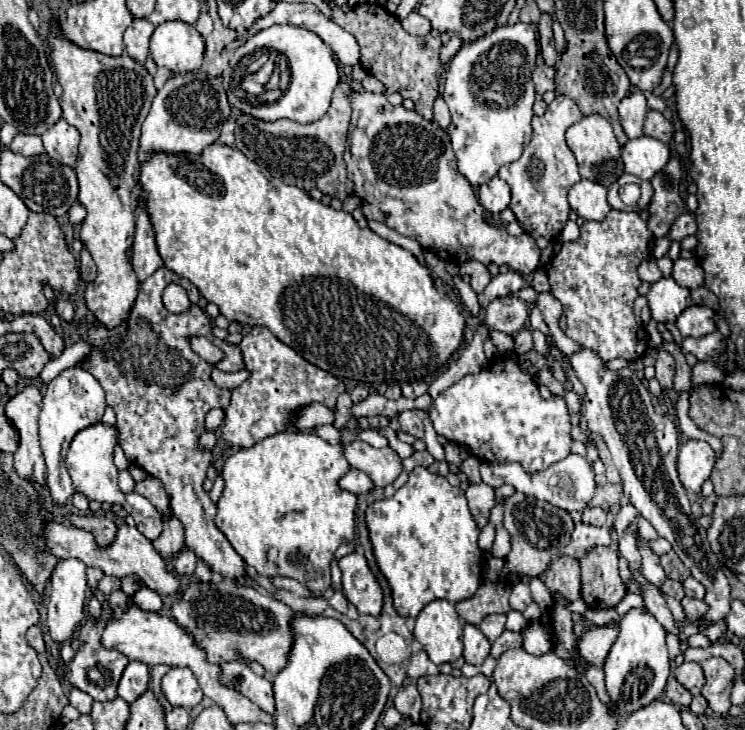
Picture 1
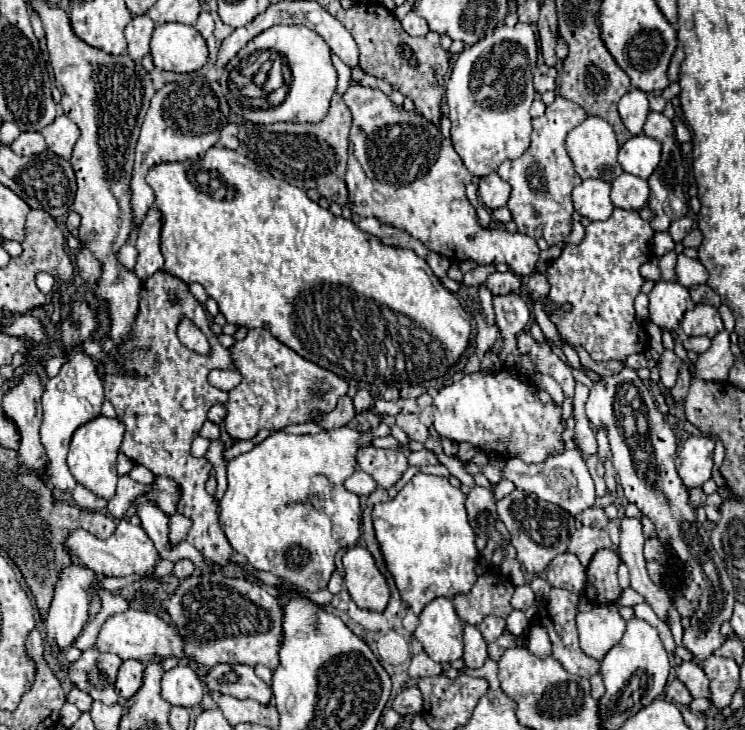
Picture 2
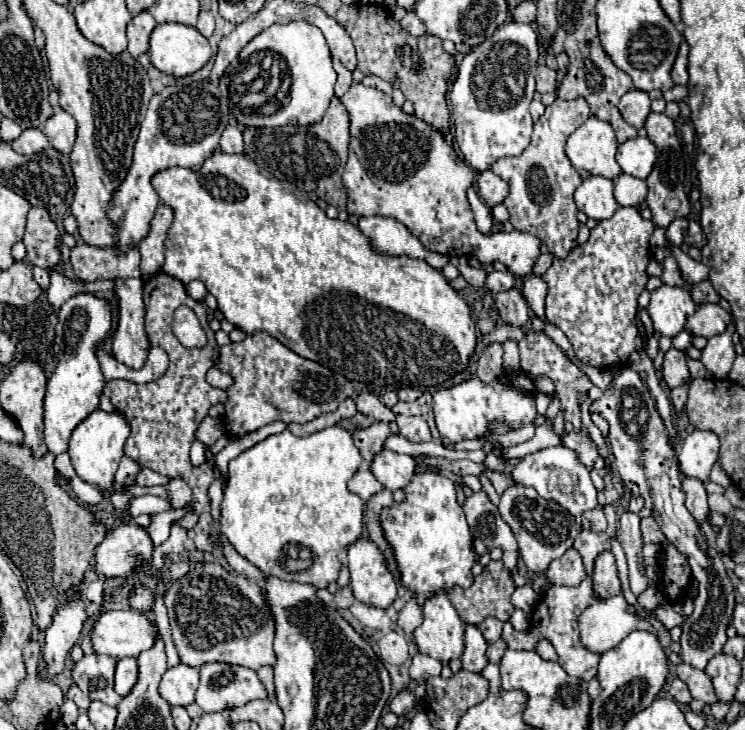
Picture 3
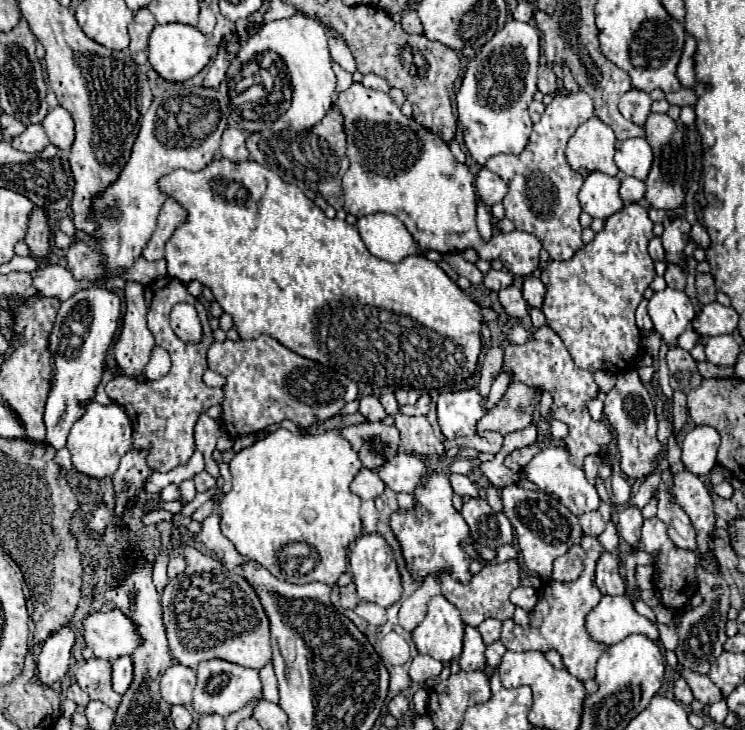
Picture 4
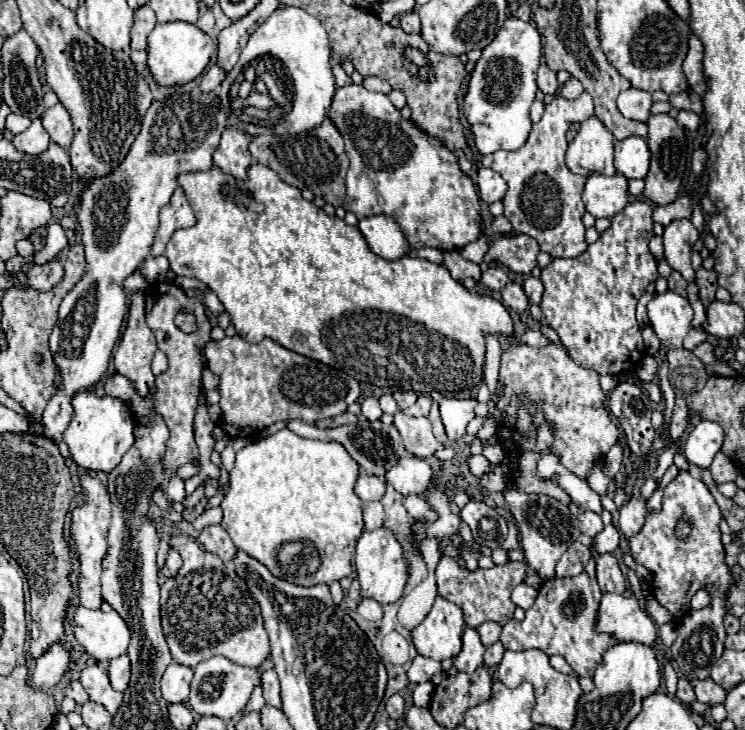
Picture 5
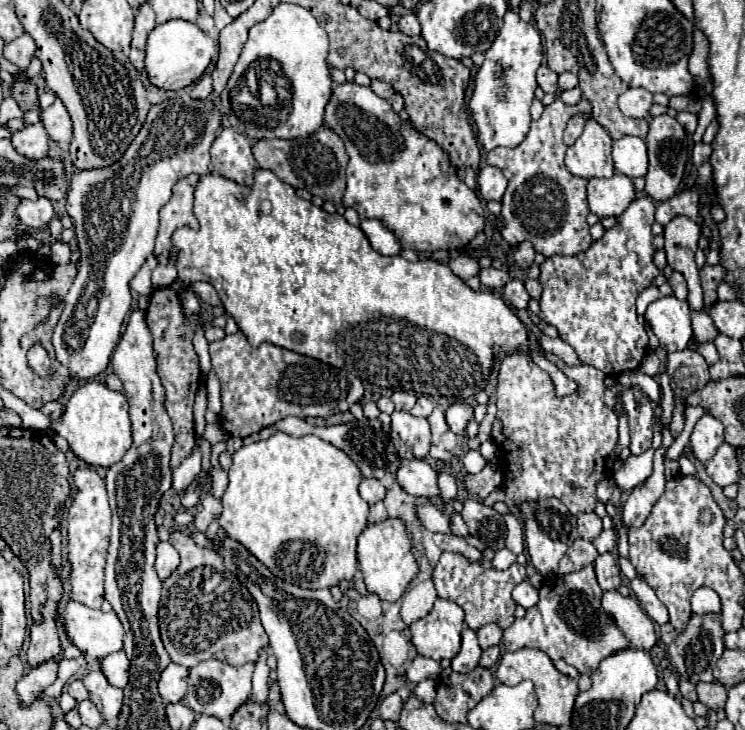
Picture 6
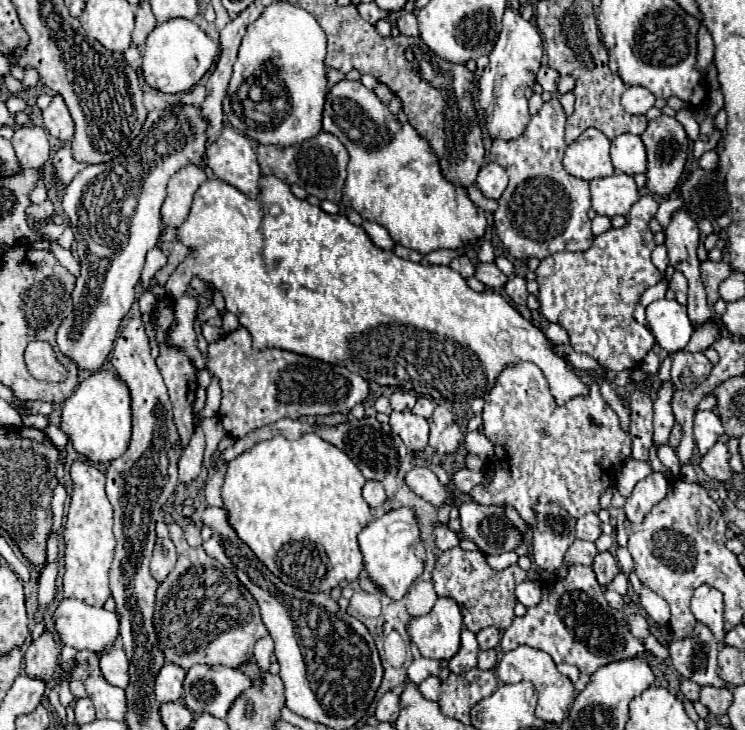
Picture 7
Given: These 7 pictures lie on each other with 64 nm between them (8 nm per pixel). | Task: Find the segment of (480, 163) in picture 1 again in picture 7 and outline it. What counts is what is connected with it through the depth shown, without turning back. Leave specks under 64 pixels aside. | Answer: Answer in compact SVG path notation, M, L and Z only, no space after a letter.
M508 8L504 12L502 32L490 54L490 64L480 78L480 106L486 112L486 130L490 138L514 140L516 136L520 136L520 132L524 132L530 120L528 100L532 96L532 86L536 82L542 54L544 50L538 30L520 14Z

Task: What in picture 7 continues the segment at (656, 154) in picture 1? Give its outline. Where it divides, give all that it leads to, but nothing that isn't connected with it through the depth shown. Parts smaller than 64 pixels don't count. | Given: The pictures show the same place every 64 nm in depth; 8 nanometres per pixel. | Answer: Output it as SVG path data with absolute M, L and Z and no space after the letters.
M620 134L612 140L610 158L616 170L624 174L642 174L646 172L646 148L640 136L634 134Z

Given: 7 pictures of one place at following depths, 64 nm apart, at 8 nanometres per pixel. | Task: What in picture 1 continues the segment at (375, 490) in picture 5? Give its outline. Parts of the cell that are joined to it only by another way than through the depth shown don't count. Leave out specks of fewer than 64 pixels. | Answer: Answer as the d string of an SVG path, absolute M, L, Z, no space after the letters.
M352 468L342 480L340 480L340 488L352 492L352 494L366 494L374 488L374 482L360 470Z

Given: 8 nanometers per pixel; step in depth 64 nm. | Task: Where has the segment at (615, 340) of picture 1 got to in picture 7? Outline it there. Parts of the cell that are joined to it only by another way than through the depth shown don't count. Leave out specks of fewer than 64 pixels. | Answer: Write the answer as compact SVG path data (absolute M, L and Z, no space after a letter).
M646 194L632 206L630 214L626 216L628 226L612 228L596 236L592 248L588 248L586 252L558 252L544 258L536 268L536 280L540 284L538 300L544 318L548 322L562 324L570 334L572 348L580 354L588 354L596 358L602 366L606 366L606 370L624 370L624 368L640 366L644 356L656 344L652 332L644 324L638 324L634 318L634 306L640 302L642 292L662 280L660 270L650 262L650 254L656 244L648 222L650 218L654 218L656 210L658 210L658 202L650 194Z

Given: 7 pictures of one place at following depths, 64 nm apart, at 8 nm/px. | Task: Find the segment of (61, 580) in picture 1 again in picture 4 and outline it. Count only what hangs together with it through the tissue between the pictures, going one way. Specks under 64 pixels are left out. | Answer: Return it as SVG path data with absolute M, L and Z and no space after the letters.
M66 624L60 632L52 634L44 642L38 654L38 672L36 672L36 678L44 686L54 686L66 676L74 640L76 640L76 632Z

